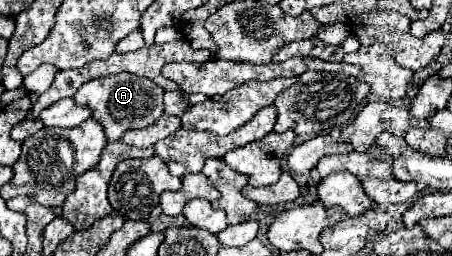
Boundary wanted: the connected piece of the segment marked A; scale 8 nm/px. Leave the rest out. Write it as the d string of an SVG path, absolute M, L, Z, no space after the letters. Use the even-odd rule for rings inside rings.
M118 73L118 75L108 75L108 77L100 77L84 83L76 91L74 99L76 99L76 105L88 107L92 111L92 119L96 119L104 127L108 141L118 141L126 131L144 129L156 123L164 115L162 95L164 95L164 89L152 83L148 77Z

